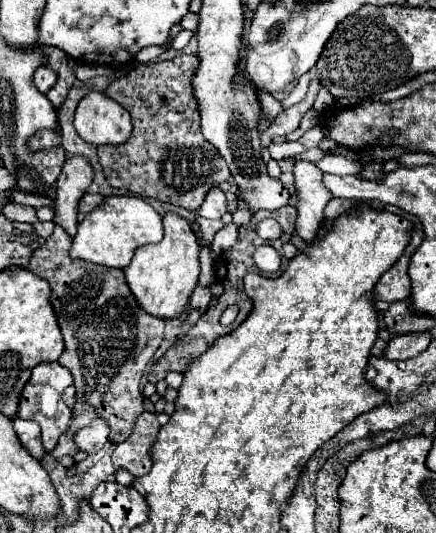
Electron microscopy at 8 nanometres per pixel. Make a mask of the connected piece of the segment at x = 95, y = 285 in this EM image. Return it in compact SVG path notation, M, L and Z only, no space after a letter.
M55 227L53 235L33 251L27 265L27 269L51 285L51 305L65 341L59 363L71 371L77 389L77 403L71 407L71 427L51 451L55 459L63 455L73 457L77 453L73 435L97 417L107 421L111 443L121 443L133 433L137 417L145 411L139 381L145 365L163 341L165 327L163 319L153 319L137 307L137 299L129 291L121 269L73 261L69 259L69 245L71 237L61 227Z

